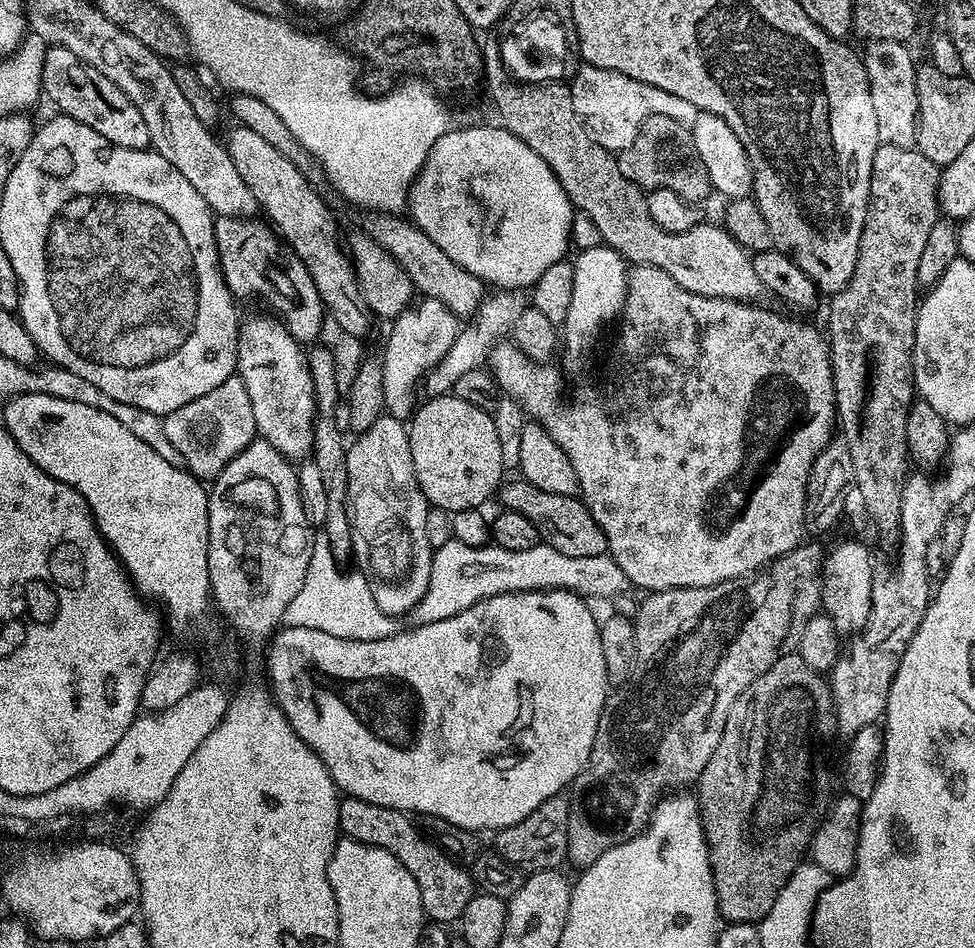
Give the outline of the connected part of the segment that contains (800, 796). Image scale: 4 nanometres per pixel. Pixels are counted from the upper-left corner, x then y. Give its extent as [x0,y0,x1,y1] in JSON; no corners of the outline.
[698,654,834,925]

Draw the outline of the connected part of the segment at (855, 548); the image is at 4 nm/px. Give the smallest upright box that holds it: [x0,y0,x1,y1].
[820,540,872,634]

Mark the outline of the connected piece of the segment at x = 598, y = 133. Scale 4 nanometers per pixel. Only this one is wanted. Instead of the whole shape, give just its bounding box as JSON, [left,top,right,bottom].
[570,63,701,154]

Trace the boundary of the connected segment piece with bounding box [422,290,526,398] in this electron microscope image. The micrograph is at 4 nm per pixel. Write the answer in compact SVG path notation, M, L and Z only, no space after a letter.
M496 290L485 295L476 315L461 327L450 350L446 350L444 357L424 377L422 392L425 392L423 394L425 397L431 398L451 393L452 384L458 382L458 377L466 374L469 370L485 367L493 345L503 341L511 333L514 318L518 318L518 314L526 307L525 297L523 300L520 296L523 295L512 290Z

